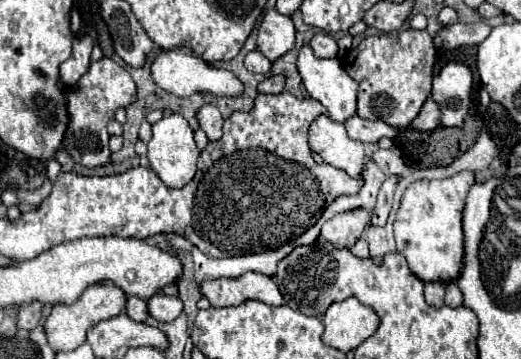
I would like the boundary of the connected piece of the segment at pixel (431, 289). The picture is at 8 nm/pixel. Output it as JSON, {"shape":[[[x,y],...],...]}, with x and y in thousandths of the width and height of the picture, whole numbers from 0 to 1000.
{"shape":[[[820,786],[816,788],[814,822],[818,841],[827,855],[846,855],[850,822],[854,822],[854,794],[850,786]]]}

